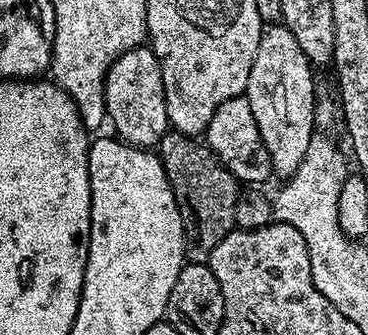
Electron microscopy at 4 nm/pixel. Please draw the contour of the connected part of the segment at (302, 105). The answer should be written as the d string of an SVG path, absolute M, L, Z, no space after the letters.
M271 25L262 32L245 96L258 125L261 142L270 153L274 174L283 176L283 179L295 173L315 136L313 127L317 124L317 118L314 115L314 99L317 83L313 81L312 72L313 67L288 28Z

